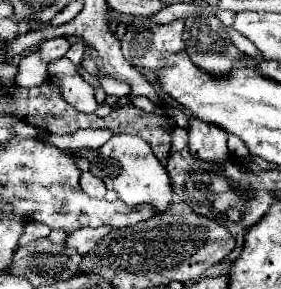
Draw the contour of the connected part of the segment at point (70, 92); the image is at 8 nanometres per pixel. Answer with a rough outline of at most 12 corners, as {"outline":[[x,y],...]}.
{"outline":[[68,58],[48,64],[50,82],[76,110],[96,110],[94,88]]}

